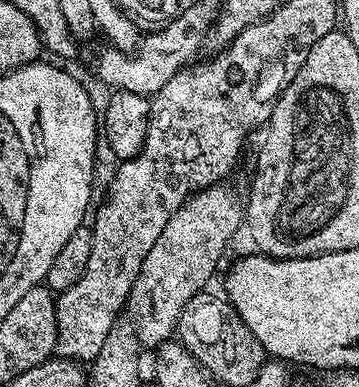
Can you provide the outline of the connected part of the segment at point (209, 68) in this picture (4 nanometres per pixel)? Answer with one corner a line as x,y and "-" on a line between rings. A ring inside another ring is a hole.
314,19
314,23
306,23
306,27
298,27
298,39
294,39
294,27
290,27
290,35
274,35
274,39
266,39
266,35
270,35
270,27
266,27
266,31
262,31
262,35
254,35
254,39
240,39
236,36
229,44
230,47
226,52
212,58
210,61
198,61
190,64
185,71
176,73
176,77
172,77
172,81
168,81
168,85
164,85
164,89
160,89
150,99
150,120
148,121
148,133
146,141
142,146
140,153
131,159
121,160
117,164
118,172
110,179
110,188
106,191
106,200
98,207
98,212
92,215
92,257
88,257
88,269
84,269
84,277
80,277
80,281
76,281
76,285
72,285
72,289
61,292
56,299
56,325
58,326
58,346
57,354
64,359
73,359
75,361
92,361
100,353
100,349
104,349
104,341
108,341
108,333
112,333
115,323
119,322
120,316
123,314
126,299
130,296
132,285
136,281
136,277
140,273
140,265
144,261
144,257
148,257
148,249
152,249
152,245
156,245
156,237
160,237
160,229
164,229
164,225
168,225
168,221
172,217
172,213
176,213
176,209
180,209
180,205
184,205
184,201
190,198
191,194
196,191
202,191
205,187
213,187
219,184
226,174
233,169
238,163
238,154
242,151
242,138
249,133
250,130
259,127
263,128
269,121
274,112
273,104
258,103
253,98
252,90
255,88
256,78
258,78
259,66
262,61
274,57
276,53
282,53
280,49
284,49
284,53
288,53
288,73
298,73
296,67
303,67
304,61
307,60
308,53
312,45
316,45
320,41
320,37
326,35
326,23
318,23
318,19

